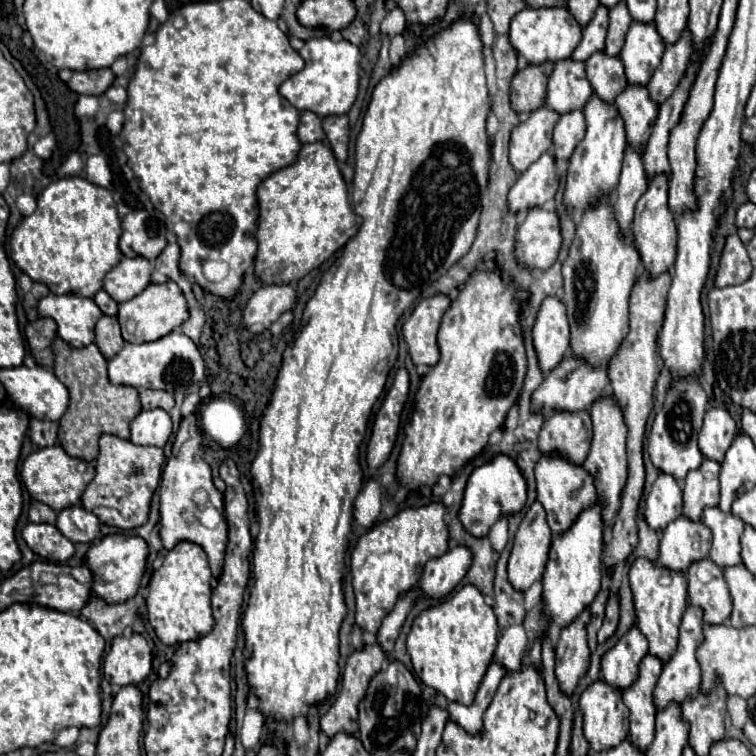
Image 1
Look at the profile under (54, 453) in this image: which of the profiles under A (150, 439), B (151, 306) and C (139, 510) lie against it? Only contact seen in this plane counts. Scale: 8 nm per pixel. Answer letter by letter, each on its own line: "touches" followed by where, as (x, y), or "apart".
A: apart
B: apart
C: touches (88, 484)

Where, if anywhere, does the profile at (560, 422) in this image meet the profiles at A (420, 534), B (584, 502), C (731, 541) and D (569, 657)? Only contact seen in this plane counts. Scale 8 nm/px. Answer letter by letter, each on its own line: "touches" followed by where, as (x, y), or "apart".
A: apart
B: touches (563, 458)
C: apart
D: apart

